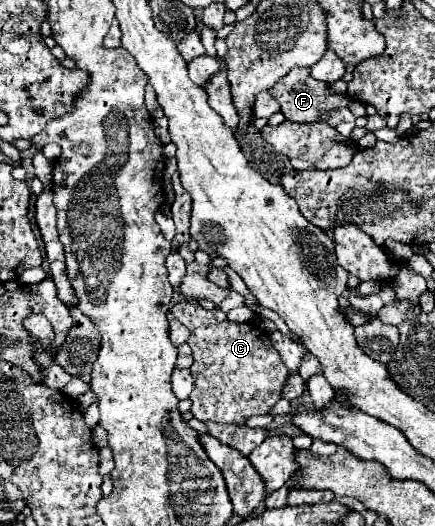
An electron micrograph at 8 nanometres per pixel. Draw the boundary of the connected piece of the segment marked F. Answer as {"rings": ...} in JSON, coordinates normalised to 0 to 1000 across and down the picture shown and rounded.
{"rings":[[[715,129],[669,133],[669,141],[655,141],[628,167],[618,167],[618,175],[641,194],[646,213],[664,232],[733,232],[743,213],[761,213],[807,198],[807,186],[798,179],[770,179],[756,171],[752,156],[724,152],[715,144]]]}

